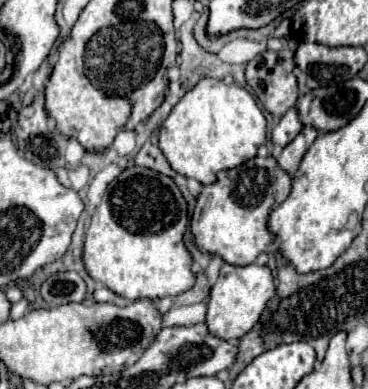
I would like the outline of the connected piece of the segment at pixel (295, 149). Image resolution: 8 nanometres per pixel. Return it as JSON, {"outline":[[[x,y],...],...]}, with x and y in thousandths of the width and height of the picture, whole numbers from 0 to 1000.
{"outline":[[[826,324],[826,334],[783,375],[772,375],[766,396],[750,406],[750,416],[761,422],[761,432],[772,432],[772,442],[783,442],[793,452],[810,437],[821,401],[842,380],[842,370],[859,360],[859,350],[864,350],[864,339],[853,329]]]}

